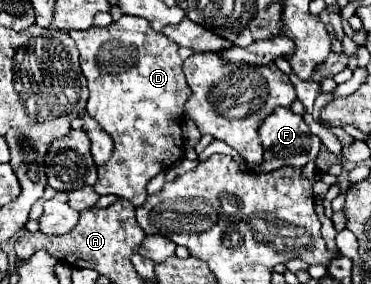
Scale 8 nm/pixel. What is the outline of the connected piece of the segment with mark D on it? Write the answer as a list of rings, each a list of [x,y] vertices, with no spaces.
[[[122,16],[110,26],[90,26],[88,30],[70,30],[70,38],[76,42],[80,52],[80,68],[88,80],[88,114],[106,130],[114,142],[114,154],[108,162],[98,166],[98,180],[94,192],[100,196],[118,196],[130,200],[134,206],[142,206],[146,200],[146,184],[162,170],[184,158],[182,138],[182,112],[190,96],[182,72],[182,60],[178,56],[178,44],[170,42],[162,32],[152,30],[146,18]]]

